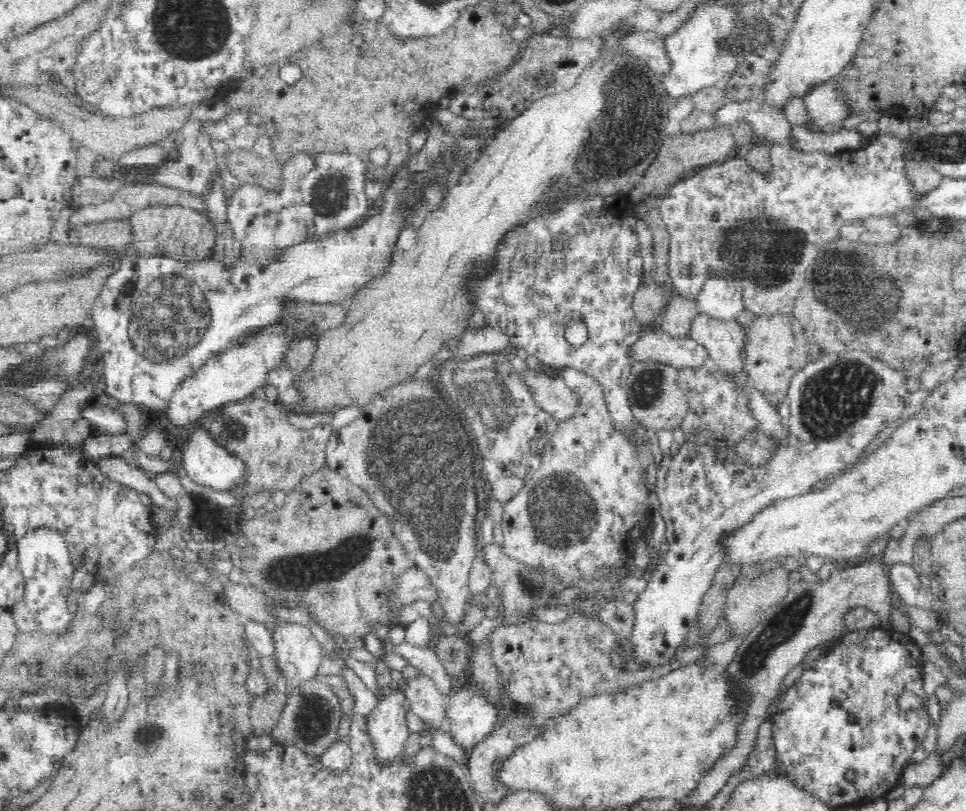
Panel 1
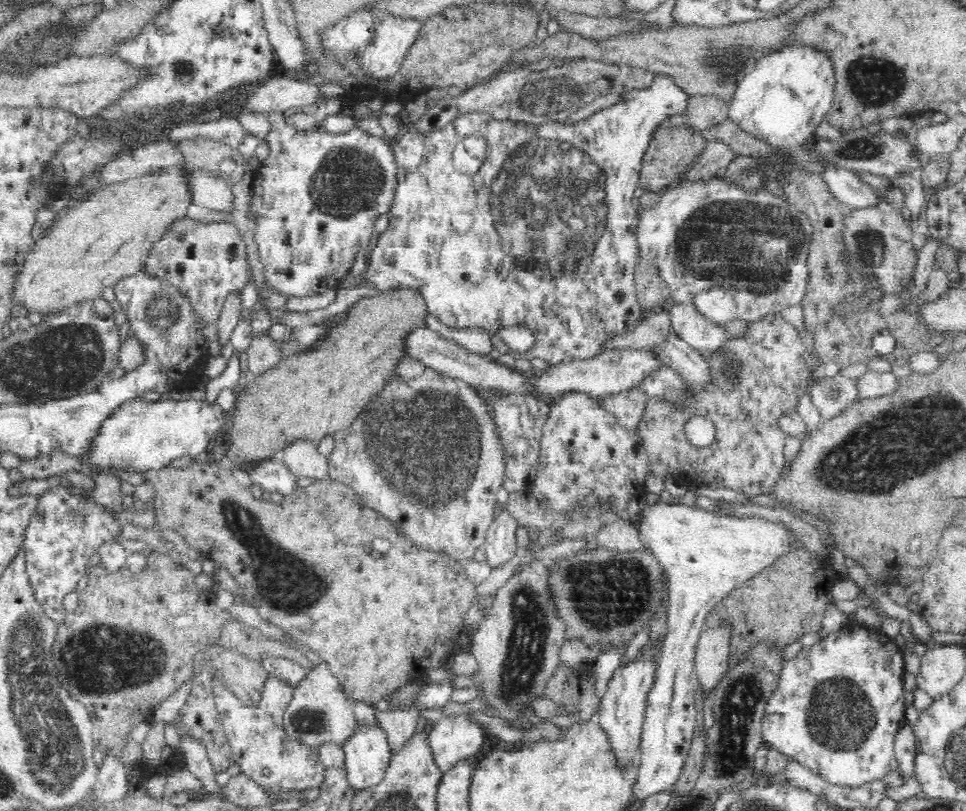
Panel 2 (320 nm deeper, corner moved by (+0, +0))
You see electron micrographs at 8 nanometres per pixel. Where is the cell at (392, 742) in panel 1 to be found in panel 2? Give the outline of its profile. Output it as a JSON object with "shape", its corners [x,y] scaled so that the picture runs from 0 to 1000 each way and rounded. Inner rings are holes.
{"shape":[[[371,891],[354,921],[359,961],[370,974],[395,964],[407,926],[402,905],[391,891]]]}

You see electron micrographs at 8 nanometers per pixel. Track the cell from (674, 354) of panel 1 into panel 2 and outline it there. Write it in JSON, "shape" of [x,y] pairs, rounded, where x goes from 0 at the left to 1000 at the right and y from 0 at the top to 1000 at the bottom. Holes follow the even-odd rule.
{"shape":[[[652,428],[626,429],[619,439],[615,439],[614,443],[588,445],[571,450],[567,457],[563,457],[555,467],[553,478],[556,481],[557,492],[564,496],[570,496],[573,493],[573,490],[590,483],[590,481],[613,486],[616,491],[624,493],[627,488],[651,481],[654,477],[663,477],[665,469],[669,464],[675,461],[675,459],[679,459],[679,456],[683,456],[685,453],[687,453],[687,448],[685,448],[684,439],[681,438],[681,434],[677,434],[677,430],[655,430]]]}

